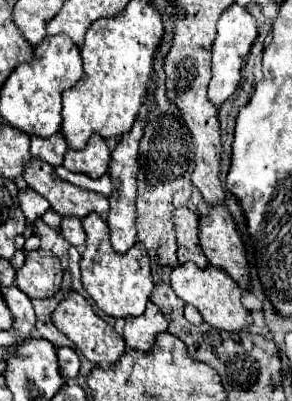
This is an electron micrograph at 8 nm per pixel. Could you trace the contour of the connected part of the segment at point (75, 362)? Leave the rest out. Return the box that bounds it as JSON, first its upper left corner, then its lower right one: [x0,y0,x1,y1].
[58,348,80,378]

